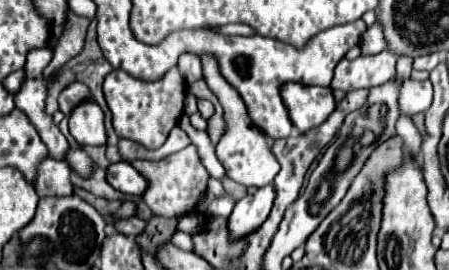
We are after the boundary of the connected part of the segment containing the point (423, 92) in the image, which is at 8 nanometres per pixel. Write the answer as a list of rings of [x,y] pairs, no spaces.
[[[405,81],[401,87],[401,97],[399,97],[399,105],[401,105],[401,113],[407,115],[415,115],[421,111],[427,111],[429,105],[433,101],[433,85],[431,81]]]

